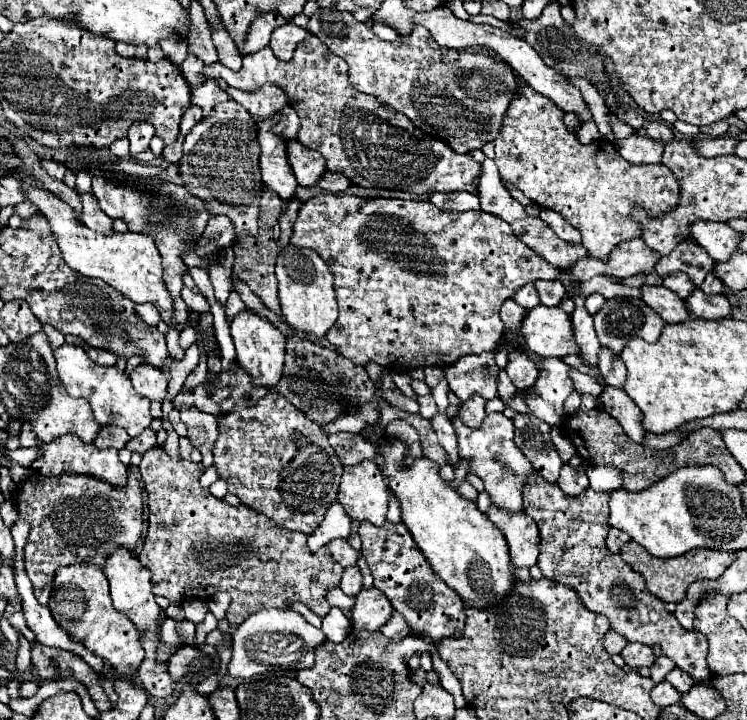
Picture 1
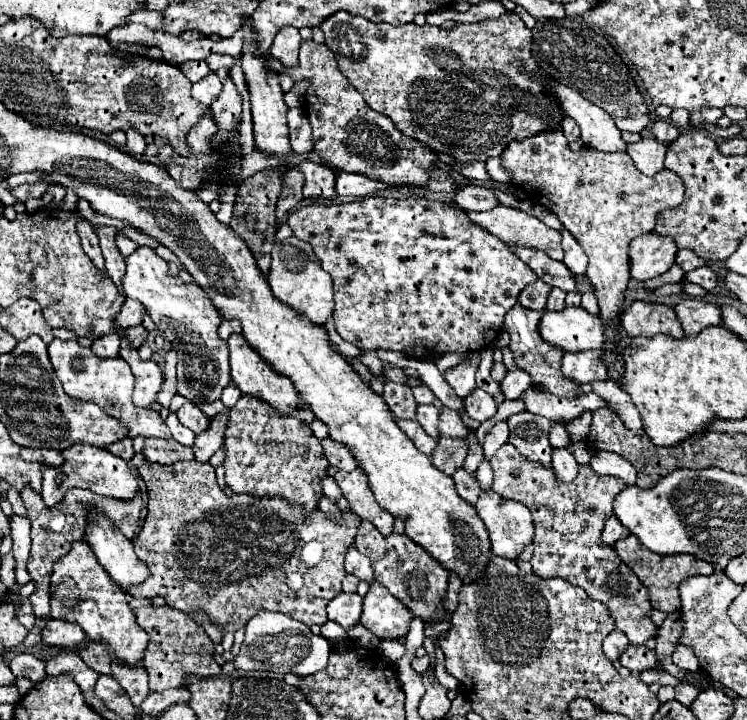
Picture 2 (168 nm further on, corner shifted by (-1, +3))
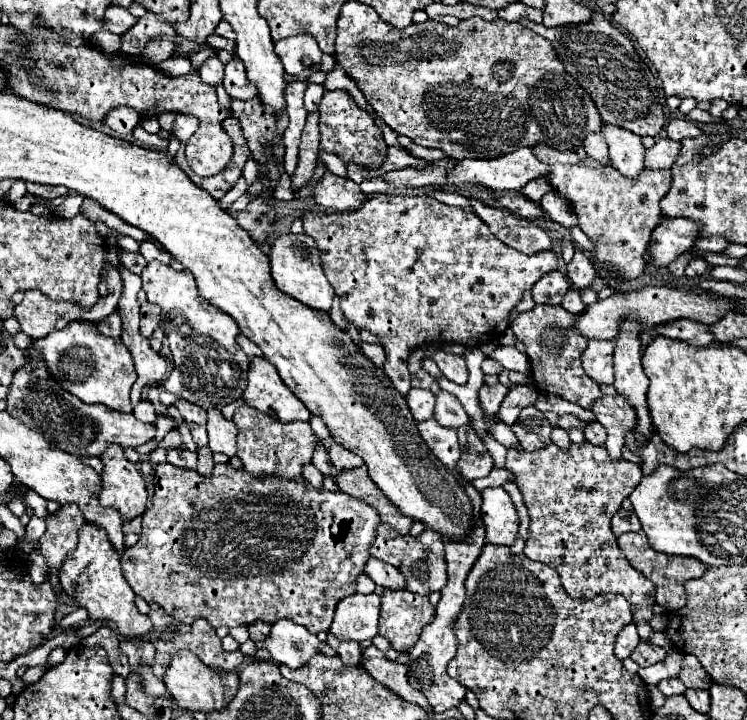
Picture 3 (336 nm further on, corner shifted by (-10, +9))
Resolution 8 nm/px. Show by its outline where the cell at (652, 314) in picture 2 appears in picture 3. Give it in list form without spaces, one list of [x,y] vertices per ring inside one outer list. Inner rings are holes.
[[[677,319],[667,325],[655,325],[655,331],[671,339],[687,341],[689,345],[709,345],[713,341],[707,325],[691,319]]]

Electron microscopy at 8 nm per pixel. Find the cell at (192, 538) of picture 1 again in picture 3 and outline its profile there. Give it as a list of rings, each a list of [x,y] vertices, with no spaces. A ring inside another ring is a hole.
[[[159,463],[151,507],[143,513],[141,539],[135,547],[125,549],[121,567],[139,597],[161,605],[177,621],[193,623],[203,617],[217,629],[221,625],[247,627],[253,621],[273,623],[287,617],[311,633],[319,633],[329,631],[337,601],[355,593],[355,577],[363,573],[379,523],[379,515],[365,501],[343,491],[315,489],[301,479],[249,477],[229,463],[215,465],[211,477],[203,477],[199,471]]]

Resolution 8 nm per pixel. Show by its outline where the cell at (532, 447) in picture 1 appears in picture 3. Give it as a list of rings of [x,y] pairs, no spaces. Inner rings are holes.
[[[535,407],[523,409],[519,419],[513,425],[513,431],[519,439],[519,445],[527,451],[547,447],[551,443],[551,429],[553,427],[547,421],[547,417]]]

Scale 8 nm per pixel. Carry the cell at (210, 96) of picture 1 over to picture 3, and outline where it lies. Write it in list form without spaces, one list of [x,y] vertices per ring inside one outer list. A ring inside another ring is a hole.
[[[211,57],[207,59],[201,69],[199,69],[199,75],[201,75],[201,81],[211,85],[211,87],[217,87],[223,83],[223,63],[217,59],[217,57]]]

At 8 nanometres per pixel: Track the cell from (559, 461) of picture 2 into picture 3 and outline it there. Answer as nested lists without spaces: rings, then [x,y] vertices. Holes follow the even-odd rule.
[[[555,427],[555,429],[553,429],[553,433],[551,433],[551,441],[553,441],[557,447],[565,449],[565,451],[571,447],[571,439],[569,439],[569,433],[567,433],[565,429],[561,429],[561,427]]]

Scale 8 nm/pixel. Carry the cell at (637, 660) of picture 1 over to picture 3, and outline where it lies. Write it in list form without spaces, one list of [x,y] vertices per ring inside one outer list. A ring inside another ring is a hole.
[[[639,643],[637,647],[635,647],[635,651],[631,653],[631,659],[639,665],[639,667],[649,667],[649,665],[653,665],[653,663],[659,663],[659,661],[663,661],[665,659],[665,649],[663,647],[657,647],[657,645],[653,645],[653,643]]]

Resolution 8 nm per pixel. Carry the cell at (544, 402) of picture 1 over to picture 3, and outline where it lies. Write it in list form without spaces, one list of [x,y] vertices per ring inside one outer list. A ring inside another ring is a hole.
[[[589,341],[581,353],[585,373],[597,383],[613,383],[613,347],[615,341]]]

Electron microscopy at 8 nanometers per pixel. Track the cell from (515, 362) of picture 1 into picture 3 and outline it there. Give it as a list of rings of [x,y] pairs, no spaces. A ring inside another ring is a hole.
[[[511,385],[497,415],[501,417],[503,423],[513,425],[521,413],[521,409],[527,405],[533,405],[535,399],[537,399],[537,389],[531,389],[527,385]]]

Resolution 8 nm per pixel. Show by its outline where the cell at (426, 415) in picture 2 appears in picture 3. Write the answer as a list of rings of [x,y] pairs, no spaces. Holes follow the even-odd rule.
[[[411,389],[407,395],[407,405],[415,421],[427,421],[433,417],[435,395],[429,389]]]

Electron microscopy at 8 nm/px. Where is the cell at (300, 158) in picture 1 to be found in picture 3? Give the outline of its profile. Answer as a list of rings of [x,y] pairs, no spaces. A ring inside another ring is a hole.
[[[327,171],[323,175],[323,181],[313,187],[313,197],[319,205],[333,207],[337,211],[359,209],[365,199],[357,183],[353,183],[349,177],[333,175],[331,171]]]

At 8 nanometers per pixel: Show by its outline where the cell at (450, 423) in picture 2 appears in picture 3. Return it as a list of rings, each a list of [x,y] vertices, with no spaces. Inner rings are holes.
[[[439,391],[437,393],[435,419],[439,421],[439,425],[449,427],[449,429],[457,429],[457,427],[469,425],[469,417],[465,415],[463,405],[447,391]]]

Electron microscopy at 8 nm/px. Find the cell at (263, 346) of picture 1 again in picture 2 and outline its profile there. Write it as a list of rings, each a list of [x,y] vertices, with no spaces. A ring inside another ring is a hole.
[[[232,335],[228,339],[228,347],[230,347],[230,367],[232,367],[230,375],[232,375],[232,383],[244,395],[252,395],[252,397],[268,403],[280,415],[290,415],[292,411],[296,411],[300,407],[300,399],[294,393],[294,385],[286,377],[280,377],[276,371],[272,371],[270,365],[264,363],[262,357],[252,347],[246,345],[246,341],[242,339],[242,335]]]

